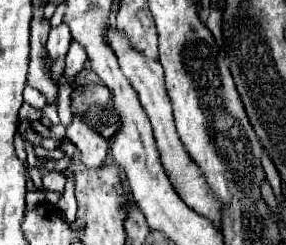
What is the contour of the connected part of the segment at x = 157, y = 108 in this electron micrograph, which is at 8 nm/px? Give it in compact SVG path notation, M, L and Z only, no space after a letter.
M109 26L105 30L105 38L107 38L107 44L113 48L117 60L119 60L119 66L123 70L123 74L129 78L131 86L135 88L135 92L139 94L139 100L141 100L141 106L143 110L147 112L151 124L153 124L153 134L155 134L155 140L157 140L157 148L161 152L161 162L163 166L167 168L167 174L171 178L171 184L175 186L175 190L179 192L181 200L191 208L195 210L197 214L203 214L205 218L213 220L215 226L217 226L217 200L213 200L213 196L209 196L209 188L205 188L205 178L201 176L201 172L197 172L197 166L193 164L193 160L189 160L189 154L185 152L177 132L175 132L175 124L173 124L173 112L171 112L171 100L165 92L165 82L163 82L163 68L157 60L147 60L147 56L143 56L141 52L137 52L129 38L117 30L115 26Z

